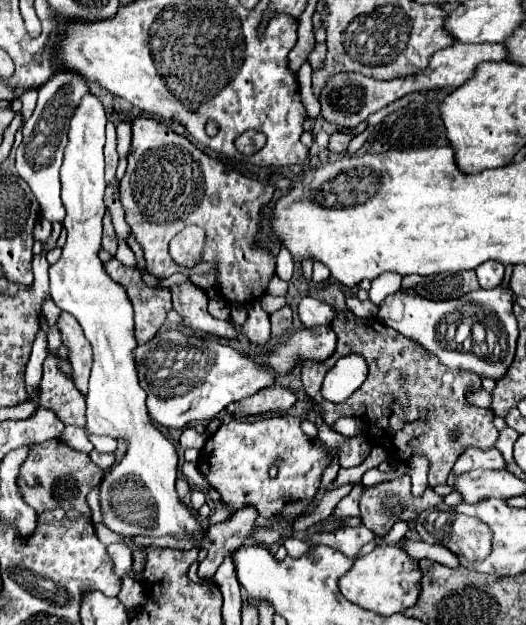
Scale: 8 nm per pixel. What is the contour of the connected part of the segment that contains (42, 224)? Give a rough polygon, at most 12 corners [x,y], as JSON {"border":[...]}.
{"border":[[44,218],[36,221],[33,237],[45,242],[52,231],[52,224]]}

